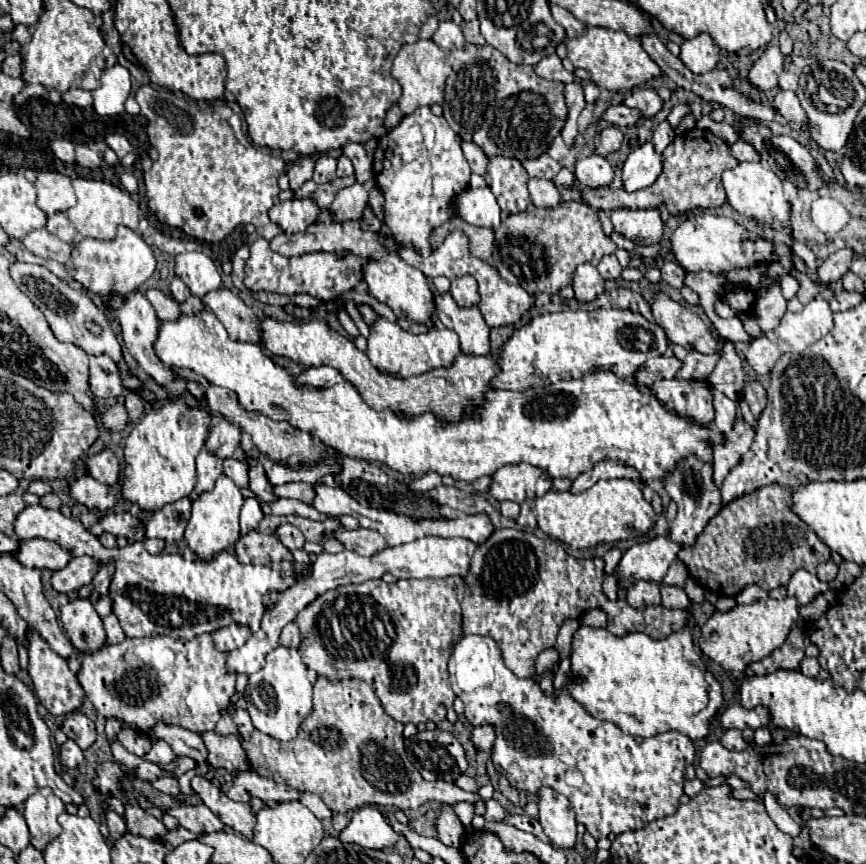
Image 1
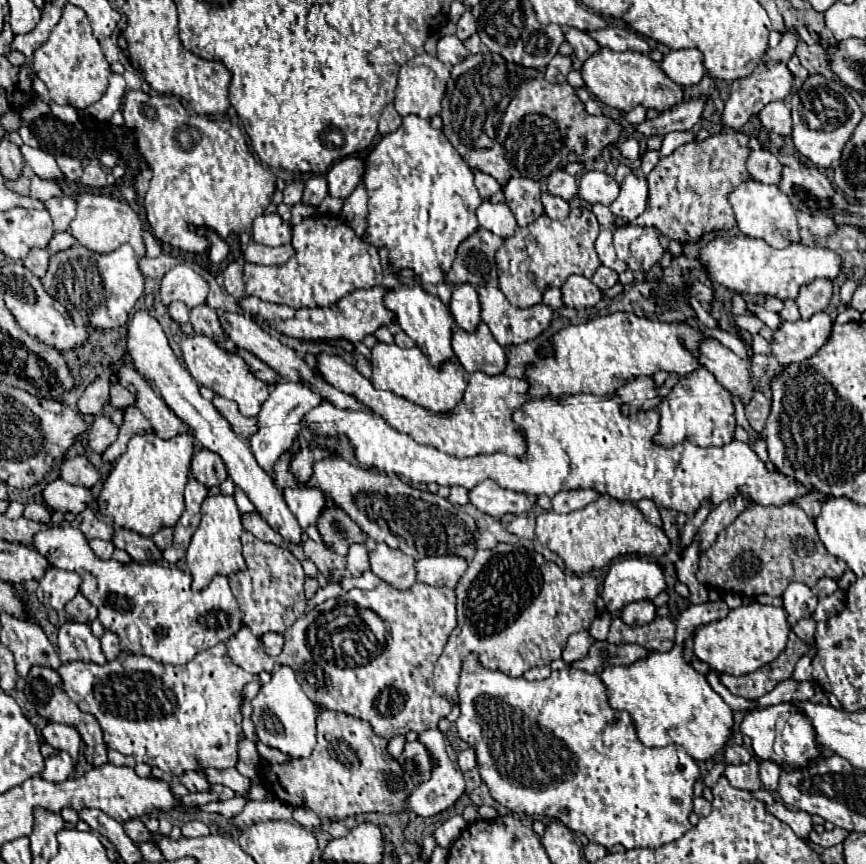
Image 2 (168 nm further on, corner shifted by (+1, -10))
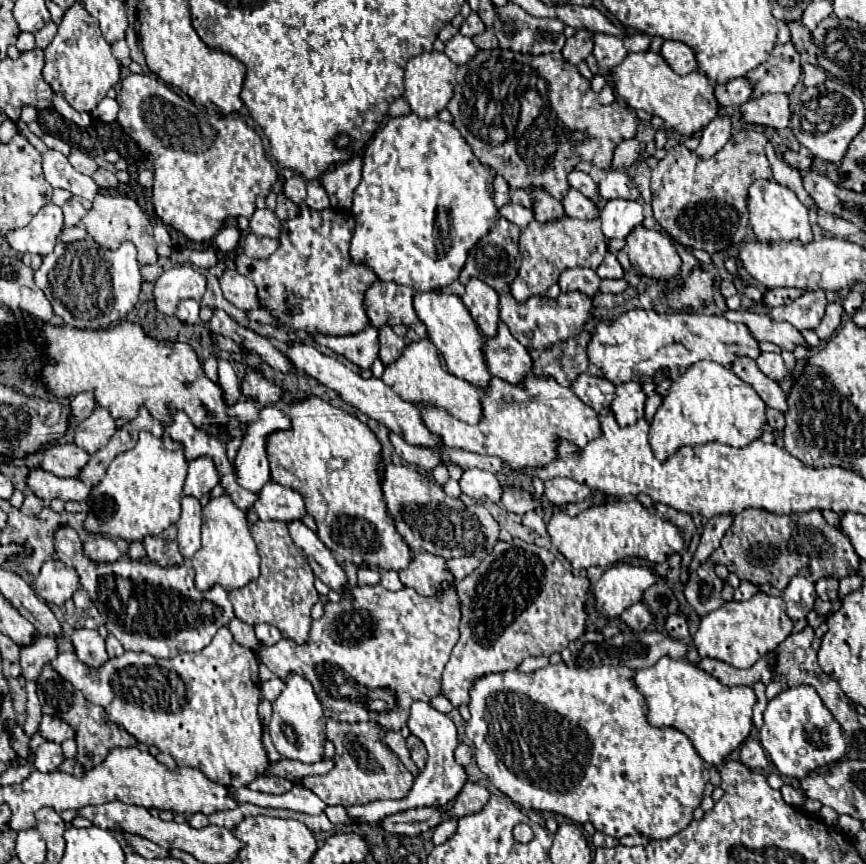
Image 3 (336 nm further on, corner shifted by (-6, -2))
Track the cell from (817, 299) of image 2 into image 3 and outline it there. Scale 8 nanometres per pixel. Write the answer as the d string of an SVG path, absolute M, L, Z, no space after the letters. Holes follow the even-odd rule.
M823 290L805 292L801 298L787 306L777 306L769 312L773 320L791 322L797 330L815 330L825 314L827 298Z

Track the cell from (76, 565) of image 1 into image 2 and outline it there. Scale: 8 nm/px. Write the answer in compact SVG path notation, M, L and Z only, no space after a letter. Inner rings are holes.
M50 568L36 590L38 600L54 610L62 610L80 590L82 578L76 572Z

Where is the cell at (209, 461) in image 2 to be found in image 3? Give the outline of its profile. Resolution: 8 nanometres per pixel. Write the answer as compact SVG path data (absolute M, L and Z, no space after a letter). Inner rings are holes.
M207 456L191 460L183 486L183 496L201 498L203 494L211 492L211 488L215 488L217 484L217 470L213 468L213 462Z

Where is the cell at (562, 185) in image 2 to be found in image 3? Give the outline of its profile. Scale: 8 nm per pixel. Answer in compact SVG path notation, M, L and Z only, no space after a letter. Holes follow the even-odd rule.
M573 170L573 172L569 174L569 184L571 184L571 188L579 190L579 192L585 194L587 198L595 198L595 196L597 196L597 184L595 184L595 182L591 180L591 176L585 174L585 172Z

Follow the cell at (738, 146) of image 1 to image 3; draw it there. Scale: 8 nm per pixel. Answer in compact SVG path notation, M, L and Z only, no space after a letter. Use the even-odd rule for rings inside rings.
M785 152L785 162L789 164L789 166L793 166L793 168L797 168L797 170L801 170L801 172L805 172L805 170L809 170L811 168L811 164L813 164L813 158L807 154L803 154L803 152Z

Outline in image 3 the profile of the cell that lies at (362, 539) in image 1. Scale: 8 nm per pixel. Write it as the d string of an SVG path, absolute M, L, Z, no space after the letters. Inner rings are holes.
M417 552L409 568L399 572L399 578L419 596L437 596L443 582L449 582L451 586L455 584L455 578L447 568L445 558L429 552Z

